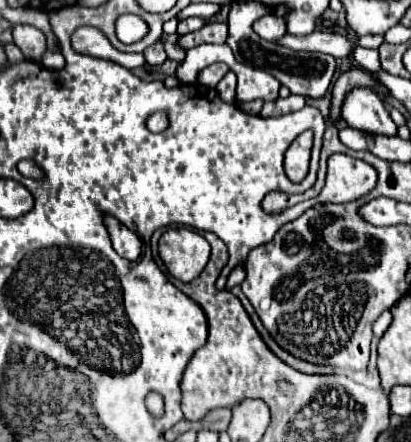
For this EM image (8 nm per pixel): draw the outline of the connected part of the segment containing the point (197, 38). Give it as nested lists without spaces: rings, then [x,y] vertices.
[[[217,22],[217,24],[207,24],[203,30],[191,32],[185,38],[179,38],[179,44],[187,50],[189,46],[199,46],[205,42],[225,42],[227,38],[227,26]]]

